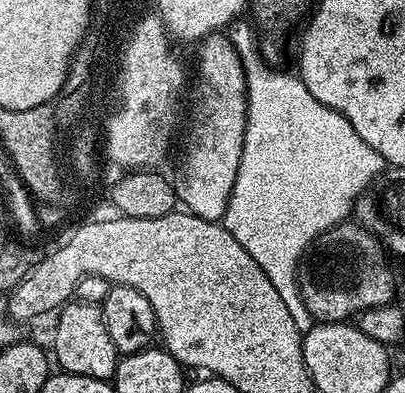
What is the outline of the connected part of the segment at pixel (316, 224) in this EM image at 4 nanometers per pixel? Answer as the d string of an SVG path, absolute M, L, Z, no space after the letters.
M244 22L231 24L230 38L246 77L246 133L238 177L234 181L222 222L234 241L238 241L238 245L242 245L242 249L258 261L266 277L270 277L270 285L278 289L278 297L282 297L294 325L303 333L314 326L314 320L310 309L306 309L306 301L302 301L298 285L296 274L300 272L300 260L323 231L349 218L360 196L372 186L372 180L385 170L386 164L379 153L370 149L358 133L354 133L354 125L350 125L342 113L322 105L322 101L318 101L318 97L314 97L314 93L310 93L310 89L306 89L304 82L295 74L275 71L262 54L261 44L256 44L251 25Z

